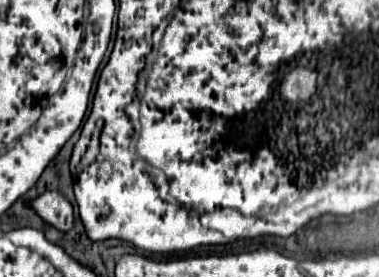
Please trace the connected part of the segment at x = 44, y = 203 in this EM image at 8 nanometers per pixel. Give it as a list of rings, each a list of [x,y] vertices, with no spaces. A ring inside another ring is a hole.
[[[47,191],[31,205],[43,221],[51,223],[59,231],[69,231],[73,227],[73,205],[59,191]]]

